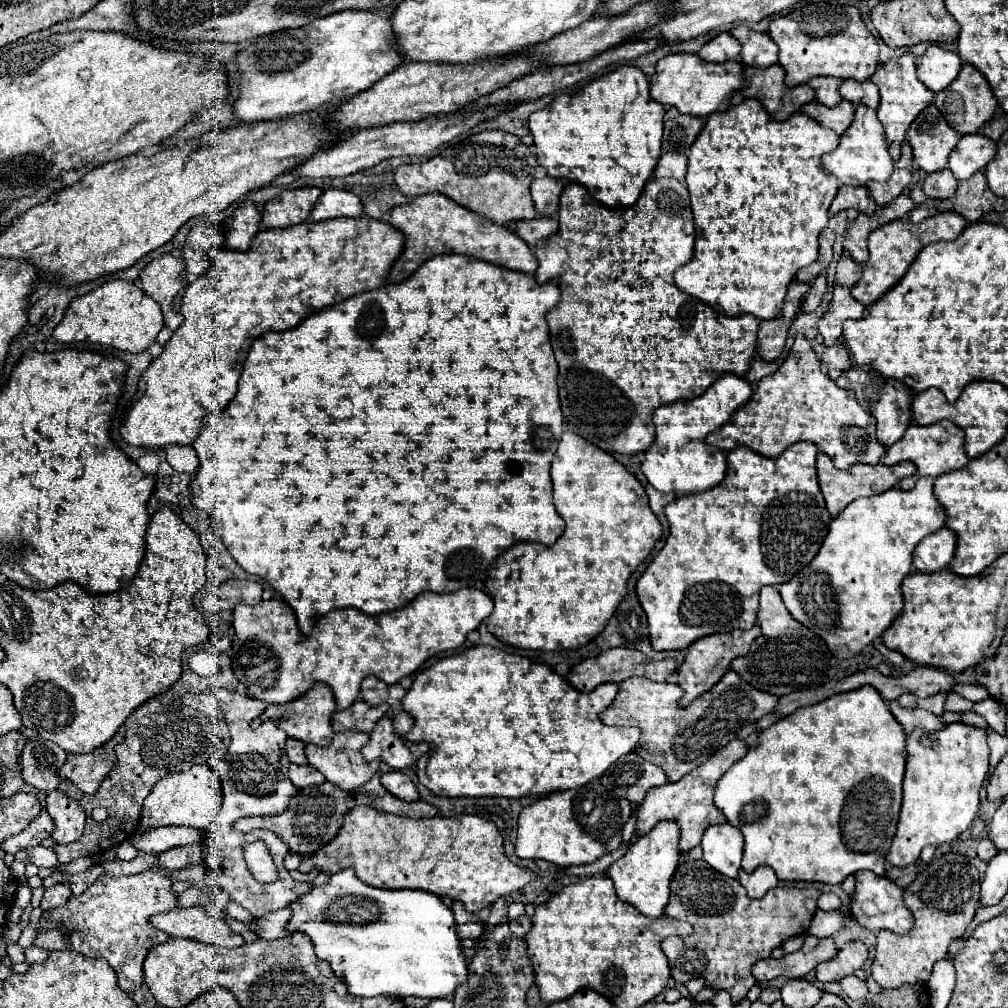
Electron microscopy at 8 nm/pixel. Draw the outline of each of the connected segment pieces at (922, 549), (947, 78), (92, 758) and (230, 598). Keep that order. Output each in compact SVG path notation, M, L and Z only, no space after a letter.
M943 527L939 533L925 537L913 553L913 567L917 571L941 571L947 569L955 557L957 535L949 527Z
M929 45L927 51L919 57L917 77L925 83L927 89L939 93L941 89L955 81L959 69L961 69L959 55L937 45Z
M117 731L111 741L107 741L103 747L95 749L87 755L67 755L65 765L59 769L59 775L63 779L73 781L83 793L95 793L101 787L101 781L107 777L107 773L117 763L115 745L119 745L125 739L123 731Z
M229 579L219 587L211 589L203 599L203 607L211 613L221 613L225 609L233 609L237 603L255 605L261 601L261 585L257 581Z

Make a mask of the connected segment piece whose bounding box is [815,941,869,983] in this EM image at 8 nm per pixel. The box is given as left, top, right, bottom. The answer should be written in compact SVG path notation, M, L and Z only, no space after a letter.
M851 941L843 949L839 949L839 953L833 959L819 963L819 967L815 969L817 979L827 983L827 981L839 981L847 975L853 975L857 969L865 965L867 957L869 957L869 951L865 943Z

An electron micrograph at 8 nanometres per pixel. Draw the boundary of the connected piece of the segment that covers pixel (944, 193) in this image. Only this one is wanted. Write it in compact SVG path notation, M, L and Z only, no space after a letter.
M949 167L937 173L929 173L923 181L923 191L927 197L945 199L957 191L957 179L951 175Z

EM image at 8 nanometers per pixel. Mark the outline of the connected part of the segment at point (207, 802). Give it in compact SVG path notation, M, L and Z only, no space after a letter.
M203 763L161 779L143 801L141 823L149 829L163 825L187 825L203 831L215 821L219 811L221 811L221 785L215 771L207 763Z

